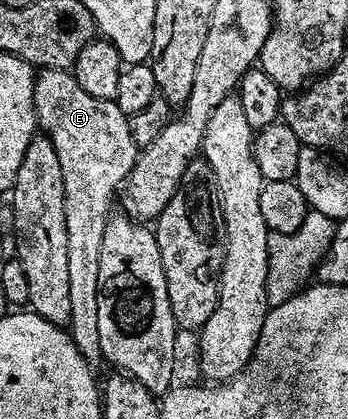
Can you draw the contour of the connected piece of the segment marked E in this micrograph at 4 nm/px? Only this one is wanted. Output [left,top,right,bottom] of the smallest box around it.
[33,69,138,367]

